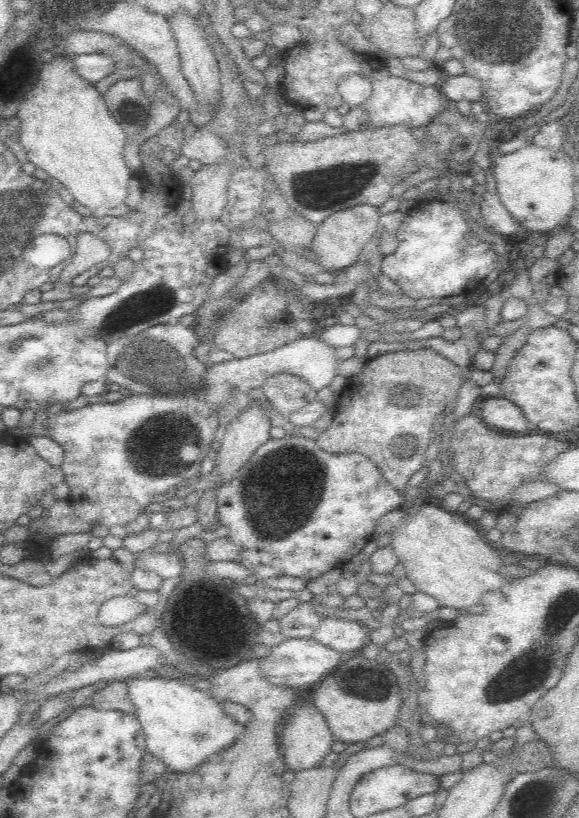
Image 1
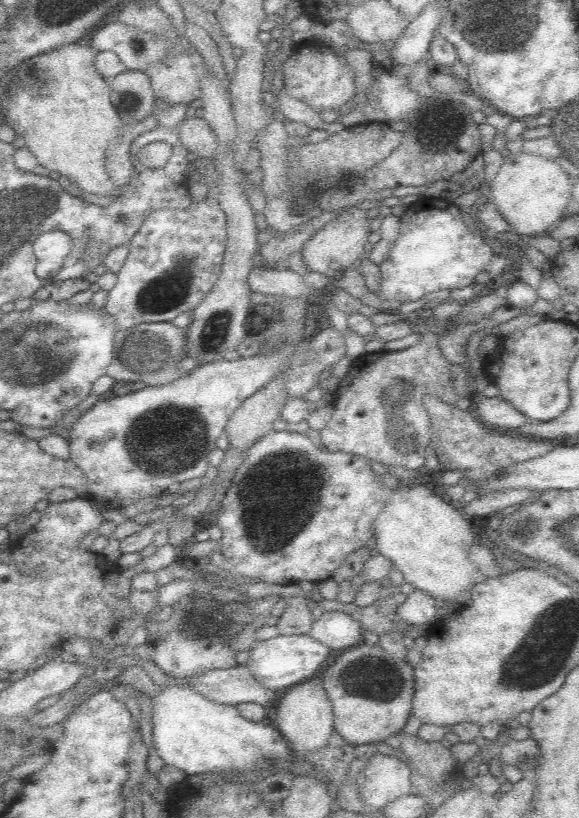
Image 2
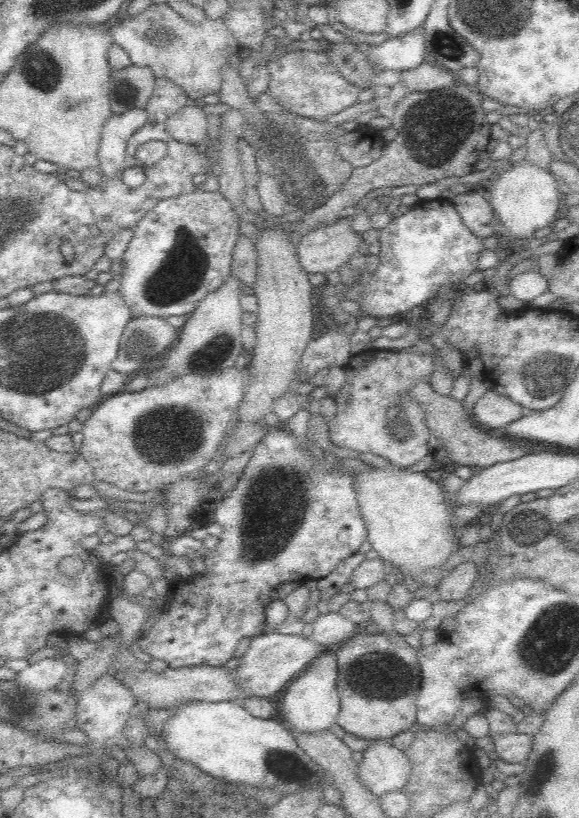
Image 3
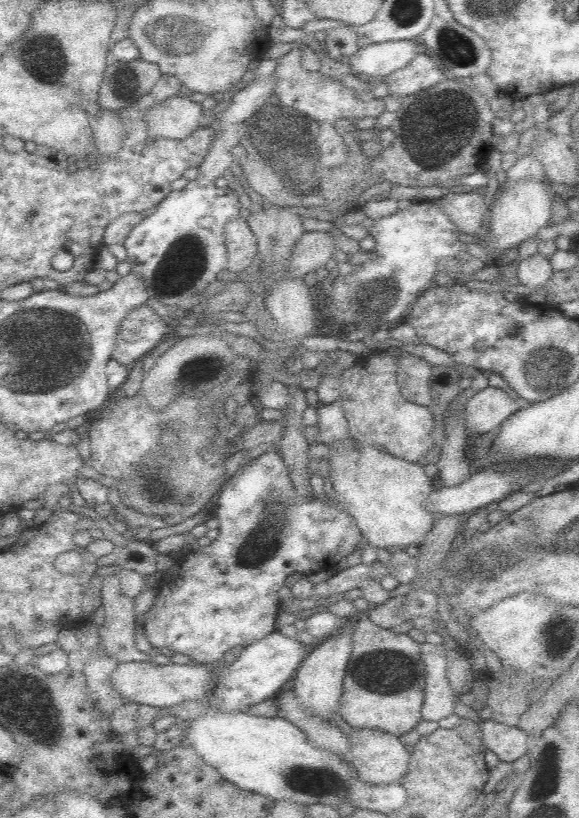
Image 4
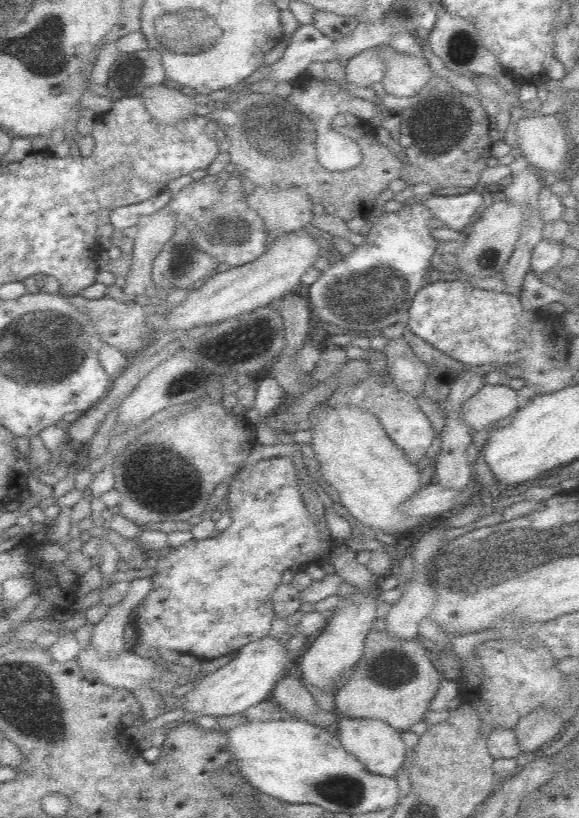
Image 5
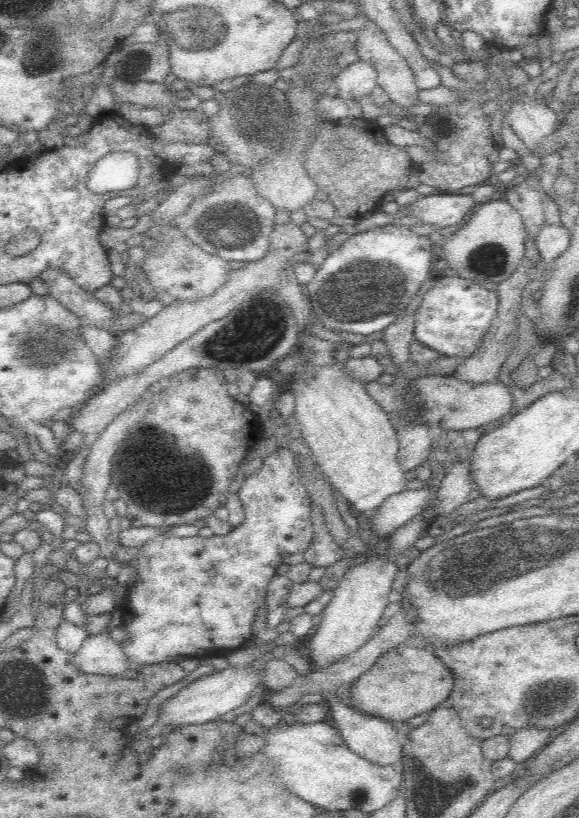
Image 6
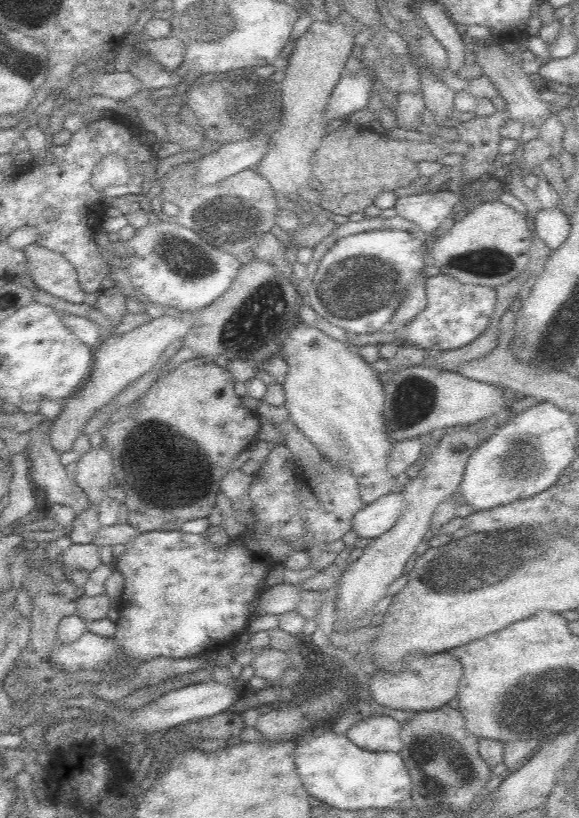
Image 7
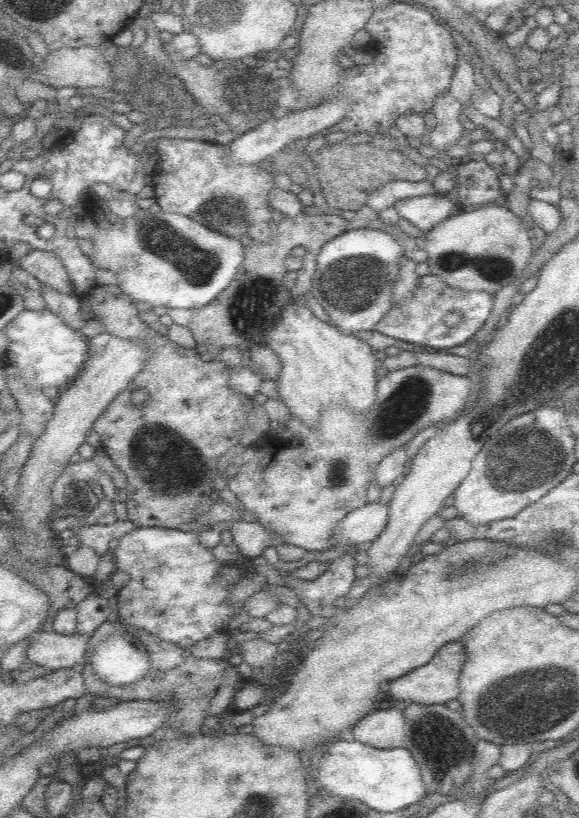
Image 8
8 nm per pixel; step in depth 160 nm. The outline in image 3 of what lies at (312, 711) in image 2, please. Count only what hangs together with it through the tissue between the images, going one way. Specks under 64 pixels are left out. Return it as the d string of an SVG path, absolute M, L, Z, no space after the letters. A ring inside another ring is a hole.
M336 647L325 649L309 666L306 666L281 693L284 723L296 731L315 733L329 729L334 724L340 710L340 695L336 690L337 657Z

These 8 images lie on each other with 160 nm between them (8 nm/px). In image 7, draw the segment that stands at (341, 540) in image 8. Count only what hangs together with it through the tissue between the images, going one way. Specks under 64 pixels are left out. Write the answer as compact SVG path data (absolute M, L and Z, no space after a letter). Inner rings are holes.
M402 492L381 496L354 514L351 530L359 538L379 538L400 520L406 505L406 497Z

